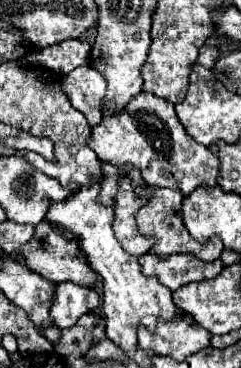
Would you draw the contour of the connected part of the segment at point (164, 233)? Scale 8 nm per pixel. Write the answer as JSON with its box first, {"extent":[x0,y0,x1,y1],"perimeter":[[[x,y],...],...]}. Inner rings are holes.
{"extent":[136,188,222,262],"perimeter":[[[156,188],[152,190],[152,198],[150,202],[138,210],[136,214],[136,220],[138,220],[138,228],[144,236],[148,238],[154,238],[156,244],[152,248],[152,254],[156,256],[168,256],[168,254],[178,254],[178,252],[190,252],[190,254],[196,254],[198,258],[202,258],[204,262],[214,262],[216,258],[220,258],[222,254],[222,242],[220,238],[212,238],[212,242],[196,242],[184,222],[182,222],[182,212],[180,212],[180,204],[182,204],[182,194],[178,190],[170,190],[170,188]]]}

